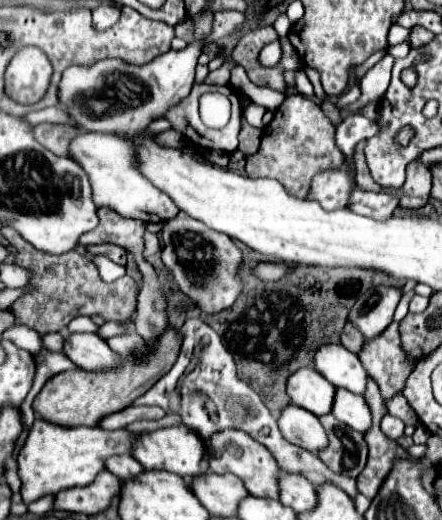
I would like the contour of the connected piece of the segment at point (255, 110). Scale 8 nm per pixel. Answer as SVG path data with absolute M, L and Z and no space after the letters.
M249 102L249 104L245 106L243 116L245 116L245 120L247 120L251 126L255 126L255 128L263 128L261 118L263 118L263 114L265 114L265 112L267 112L267 108L263 108L263 106L255 104L255 102Z

